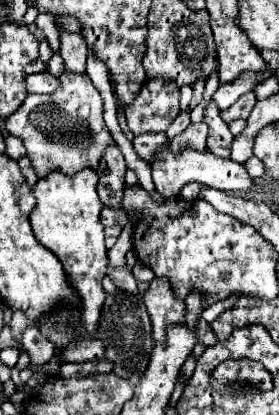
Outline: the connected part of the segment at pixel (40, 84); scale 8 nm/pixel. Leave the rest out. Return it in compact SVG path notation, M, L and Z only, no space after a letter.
M49 71L35 73L27 77L27 91L29 93L53 93L59 87L59 79L53 77Z

